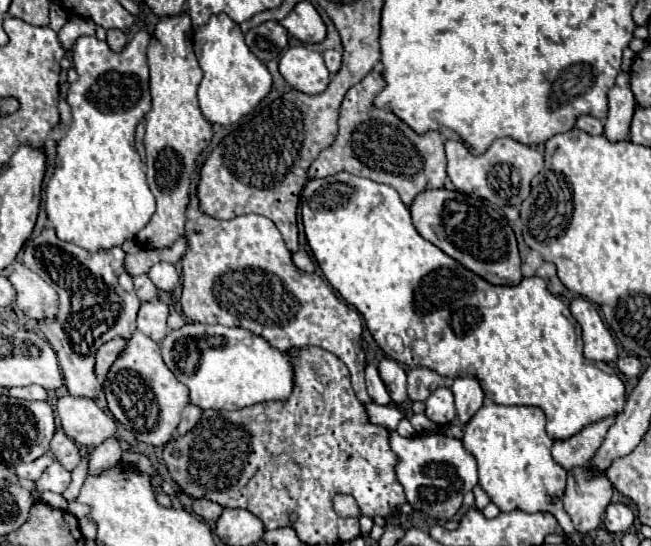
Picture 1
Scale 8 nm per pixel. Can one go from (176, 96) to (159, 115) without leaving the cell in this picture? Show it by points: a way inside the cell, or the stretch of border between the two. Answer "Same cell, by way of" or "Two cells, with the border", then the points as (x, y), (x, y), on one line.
Same cell, by way of (173, 110)

